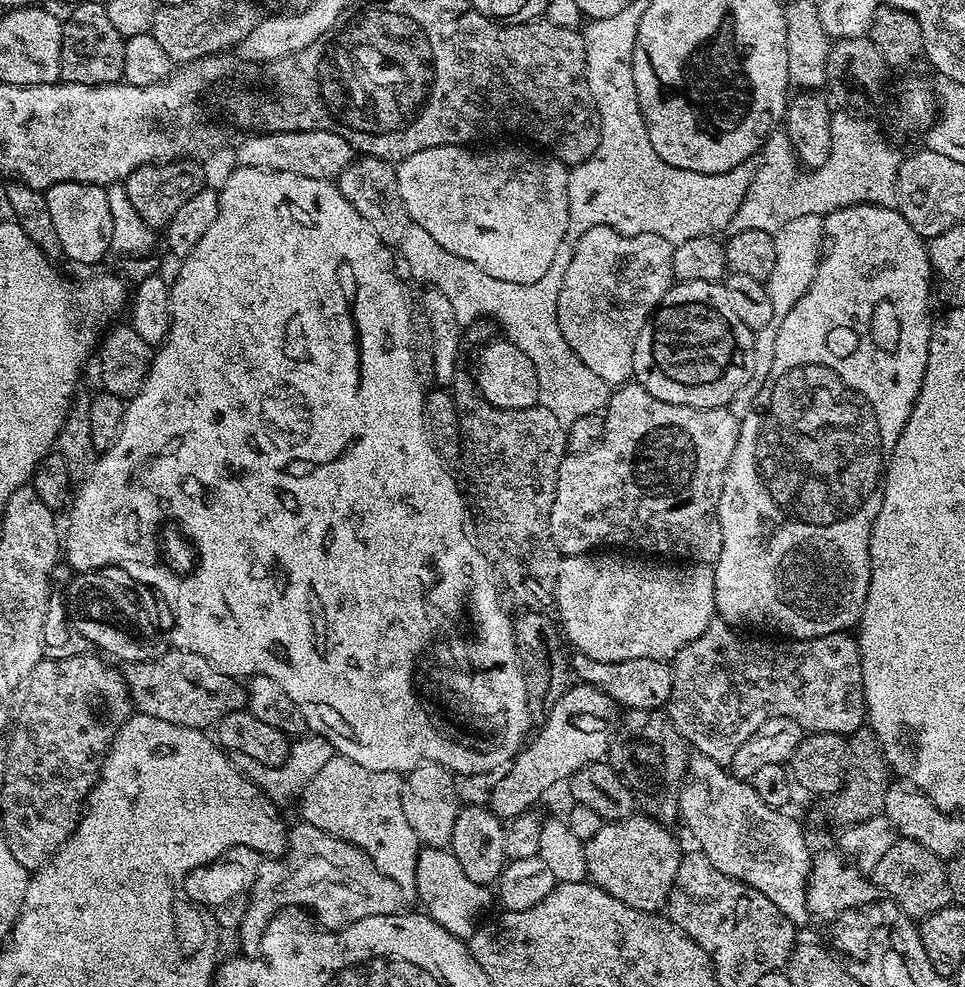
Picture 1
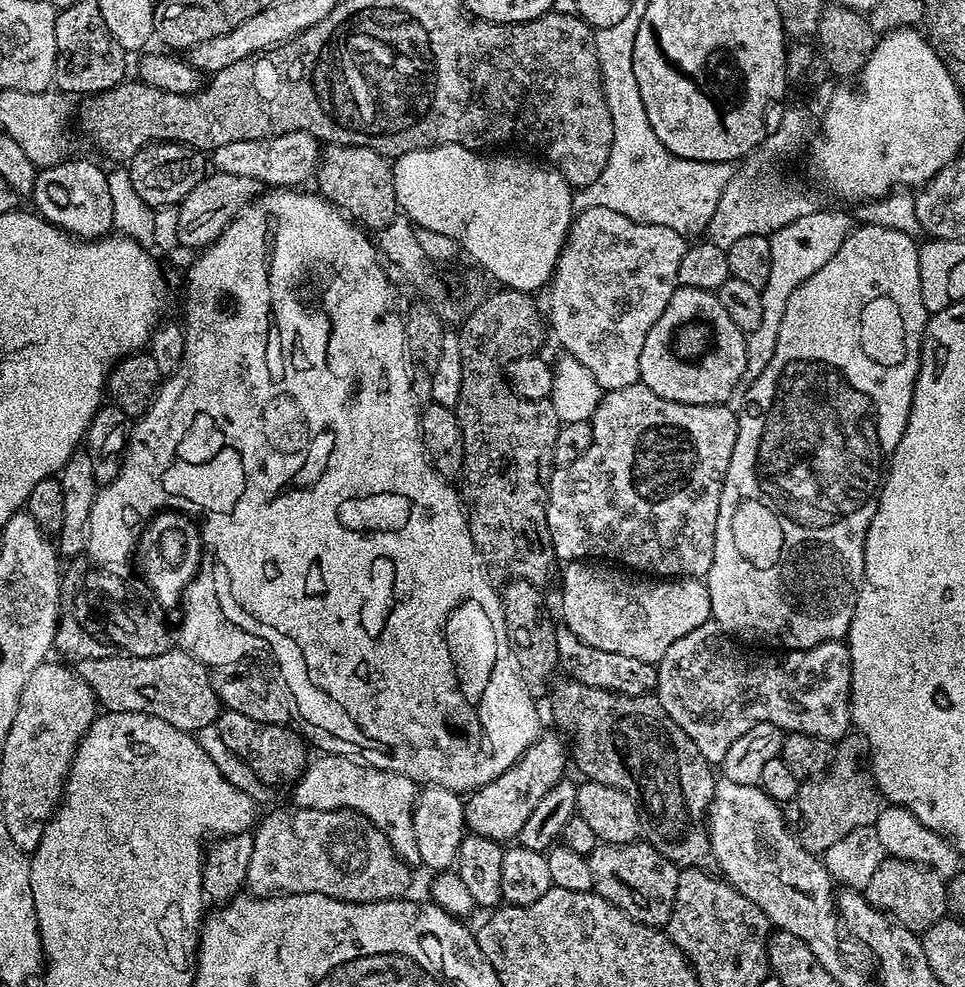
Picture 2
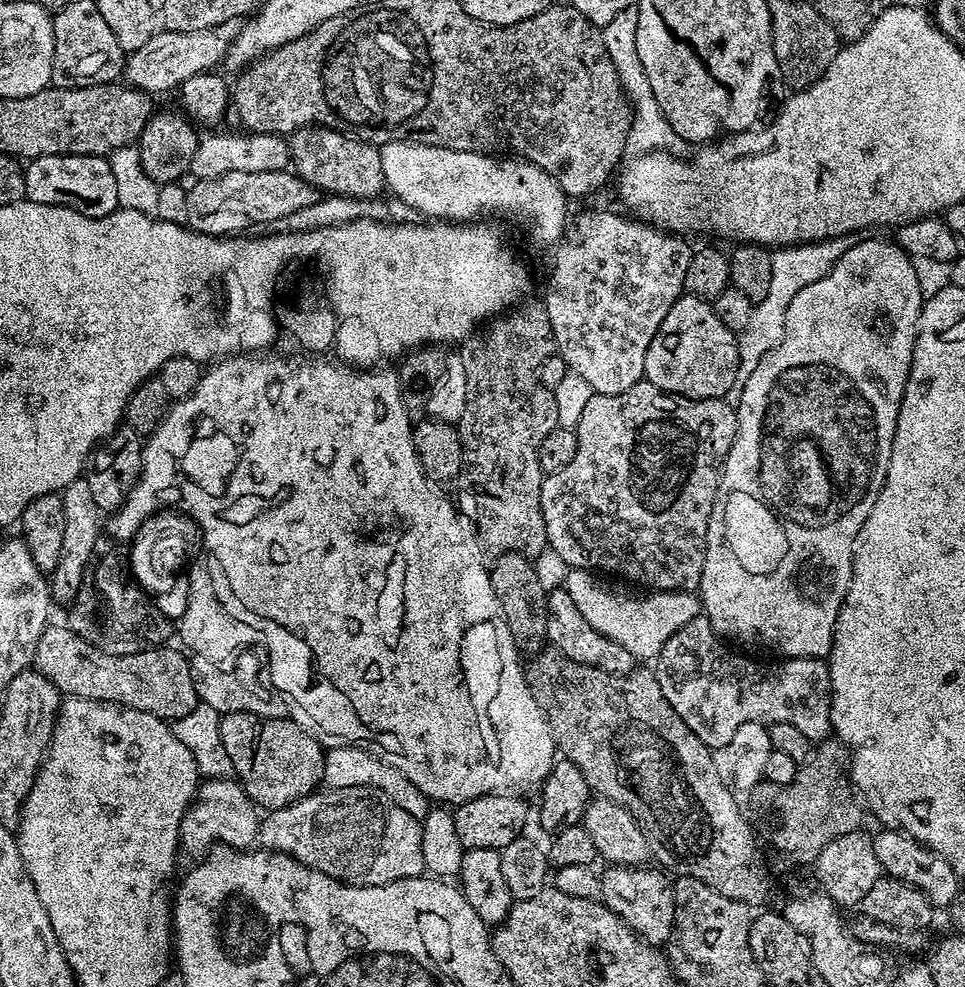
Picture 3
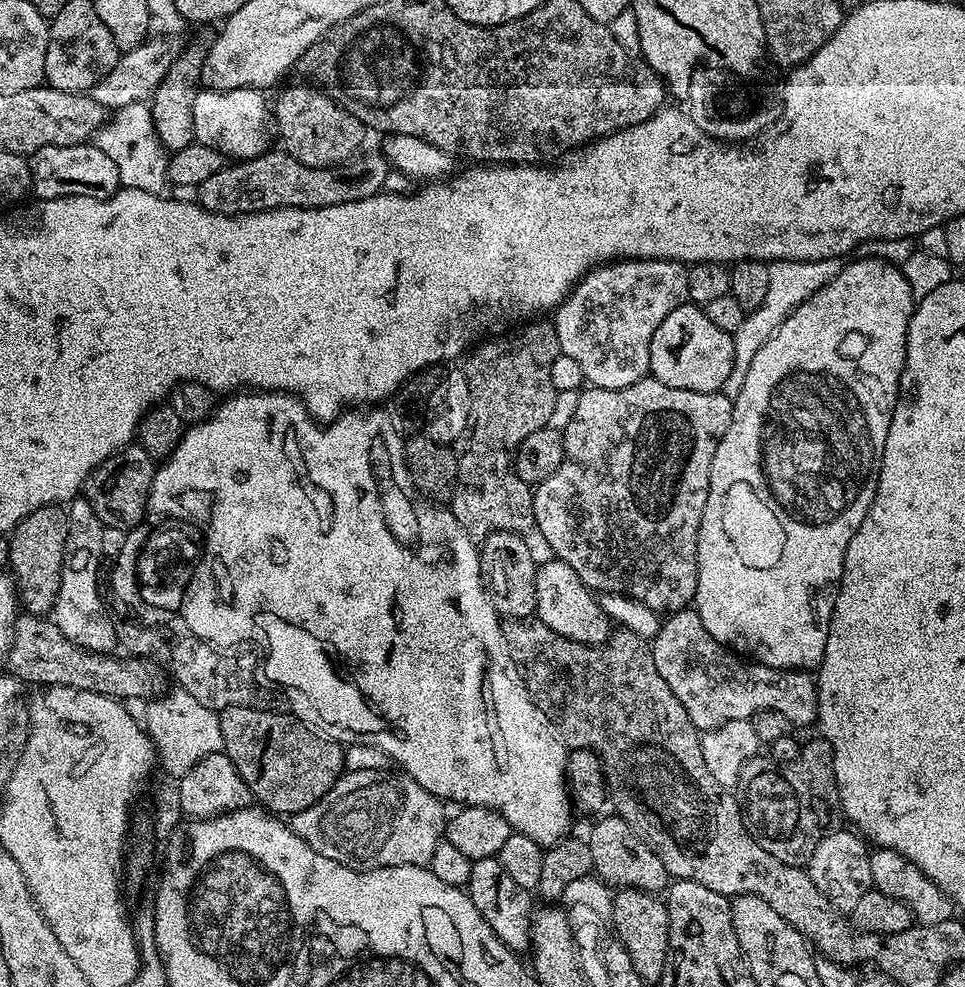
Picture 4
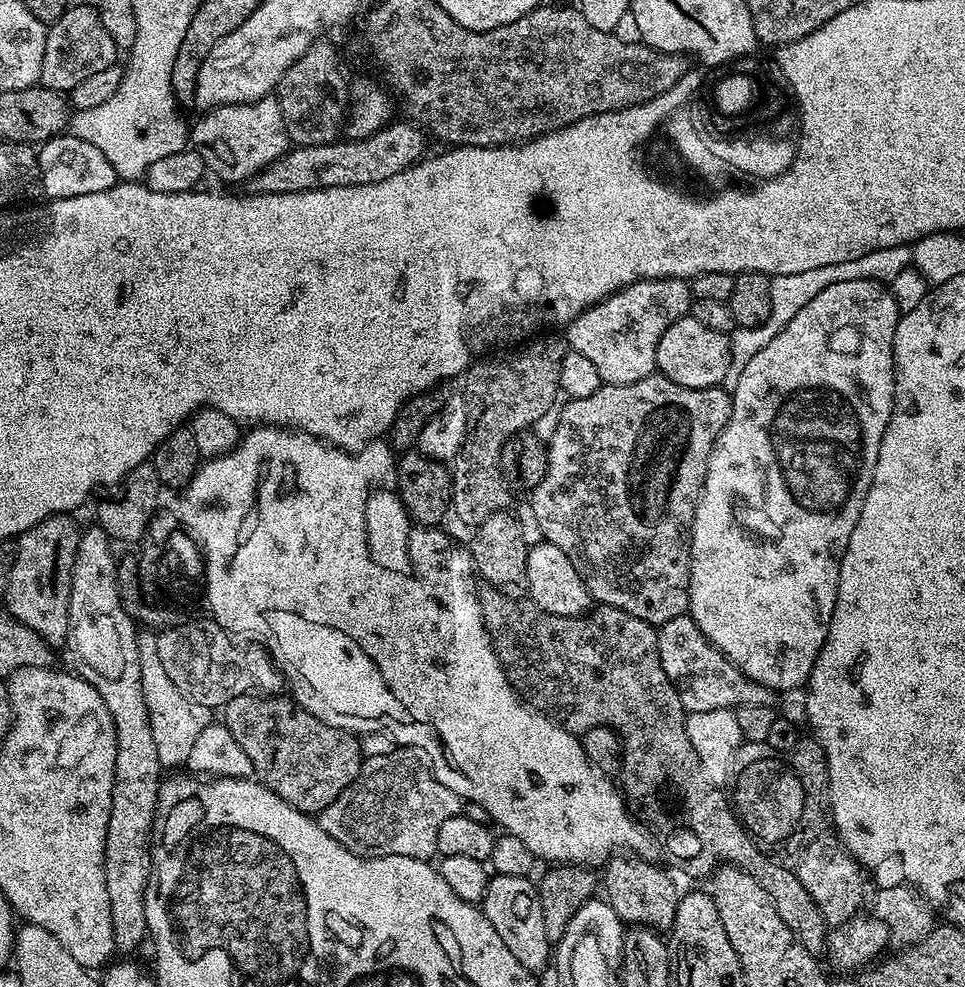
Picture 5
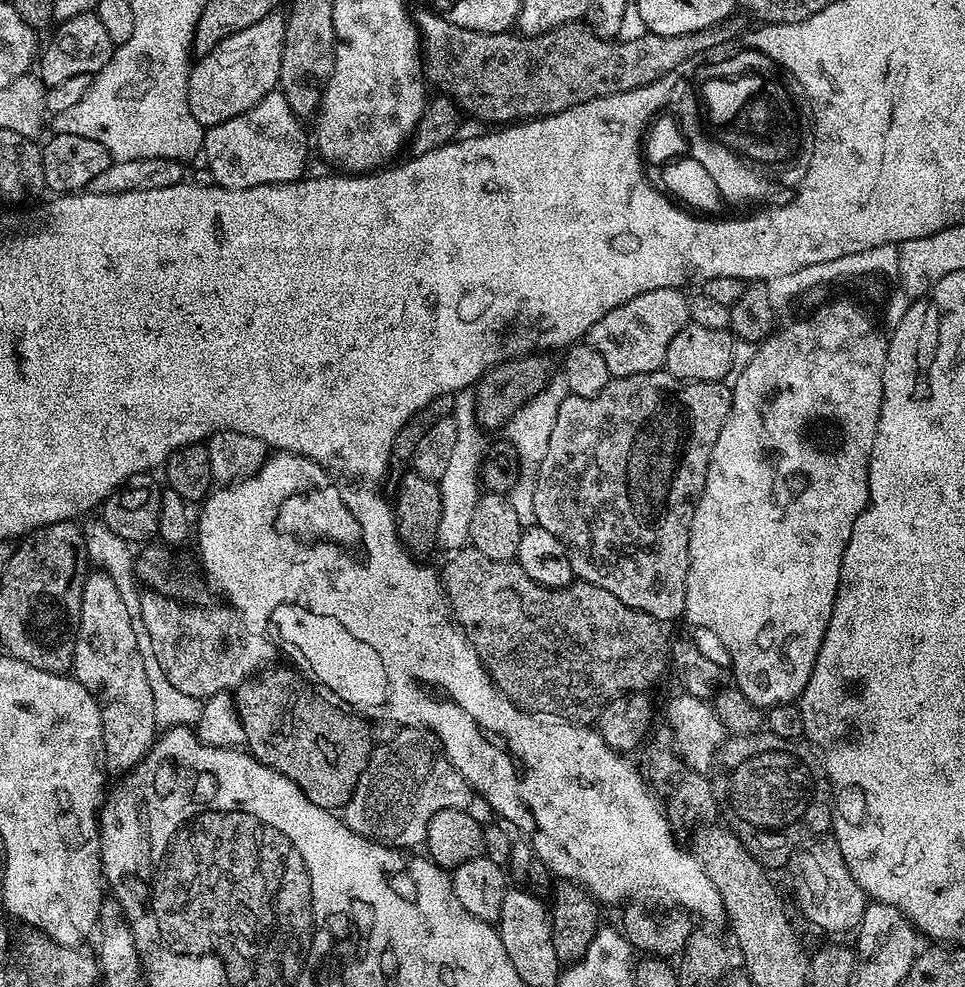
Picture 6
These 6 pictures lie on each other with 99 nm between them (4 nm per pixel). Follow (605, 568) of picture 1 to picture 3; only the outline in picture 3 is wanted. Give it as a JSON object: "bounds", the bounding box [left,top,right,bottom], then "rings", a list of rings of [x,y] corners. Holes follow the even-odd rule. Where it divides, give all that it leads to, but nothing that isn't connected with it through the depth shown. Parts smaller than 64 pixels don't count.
{"bounds":[566,568,702,662],"rings":[[[585,568],[571,569],[566,587],[582,618],[586,618],[586,622],[590,622],[598,634],[610,638],[610,642],[626,646],[626,650],[630,650],[630,654],[640,662],[651,661],[675,632],[682,630],[686,622],[697,619],[702,612],[702,605],[693,593],[633,590],[623,583],[601,578]]]}

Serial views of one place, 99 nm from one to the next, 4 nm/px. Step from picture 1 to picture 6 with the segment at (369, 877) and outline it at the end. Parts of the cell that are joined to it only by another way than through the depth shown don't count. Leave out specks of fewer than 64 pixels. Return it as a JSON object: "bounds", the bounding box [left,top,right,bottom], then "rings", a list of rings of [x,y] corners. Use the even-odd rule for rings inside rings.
{"bounds":[342,727,474,850],"rings":[[[401,727],[400,733],[389,744],[378,744],[372,749],[372,757],[368,759],[366,770],[350,798],[342,809],[344,824],[354,834],[364,836],[376,844],[384,844],[387,848],[416,850],[428,839],[430,818],[438,814],[438,810],[451,808],[467,809],[468,803],[474,800],[472,787],[462,778],[460,771],[453,766],[444,755],[439,743],[434,742],[433,733],[415,728]]]}

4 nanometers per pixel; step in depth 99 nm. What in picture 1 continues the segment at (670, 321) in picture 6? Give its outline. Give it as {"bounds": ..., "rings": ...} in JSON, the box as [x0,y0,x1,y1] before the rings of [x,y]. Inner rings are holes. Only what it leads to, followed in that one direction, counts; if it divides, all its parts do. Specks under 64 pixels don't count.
{"bounds":[558,224,674,386],"rings":[[[608,224],[586,230],[576,241],[576,249],[570,258],[570,266],[566,266],[566,278],[558,294],[558,326],[562,326],[562,338],[566,338],[570,350],[574,350],[581,362],[590,366],[590,370],[610,386],[627,384],[633,379],[634,346],[638,334],[642,334],[642,326],[652,319],[656,307],[664,301],[674,283],[673,247],[666,238],[658,238],[658,234],[627,236]]]}

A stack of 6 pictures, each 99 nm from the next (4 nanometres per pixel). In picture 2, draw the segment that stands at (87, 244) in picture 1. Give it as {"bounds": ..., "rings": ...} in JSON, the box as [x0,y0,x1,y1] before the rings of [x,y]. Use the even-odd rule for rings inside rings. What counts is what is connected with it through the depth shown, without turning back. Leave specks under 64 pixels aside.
{"bounds":[31,158,114,240],"rings":[[[65,158],[60,163],[37,171],[31,194],[35,211],[63,232],[81,240],[99,240],[113,231],[114,206],[110,202],[108,172],[88,160]]]}

